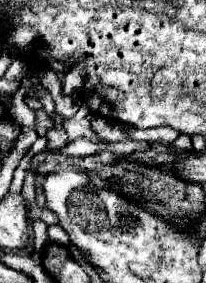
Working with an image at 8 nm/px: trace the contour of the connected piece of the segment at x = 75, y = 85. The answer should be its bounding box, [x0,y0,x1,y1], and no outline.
[63,62,85,96]

